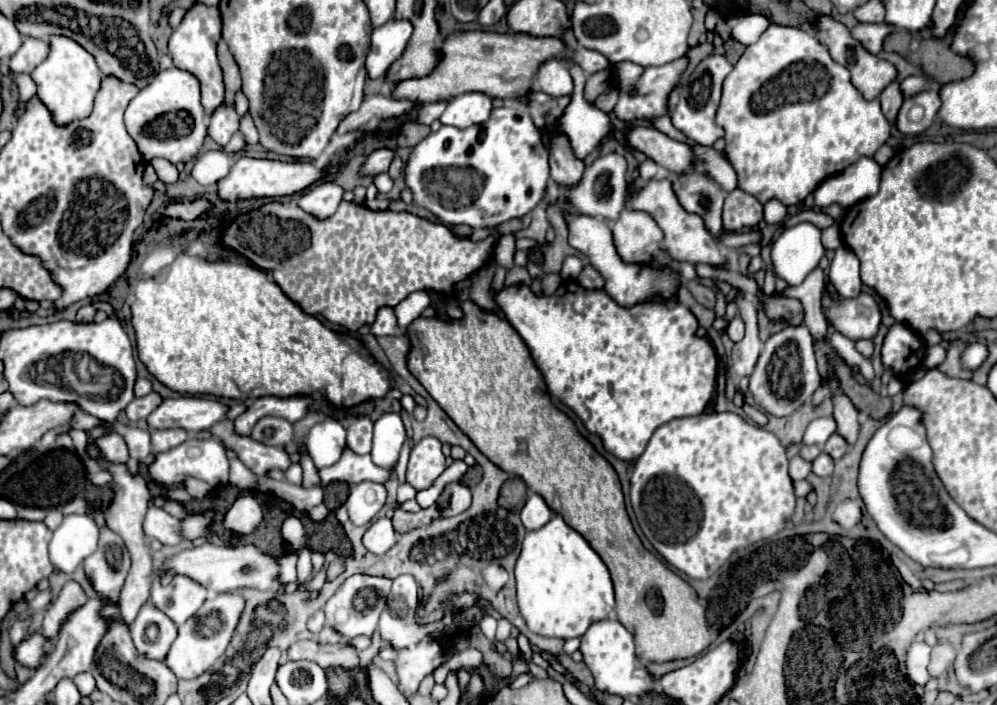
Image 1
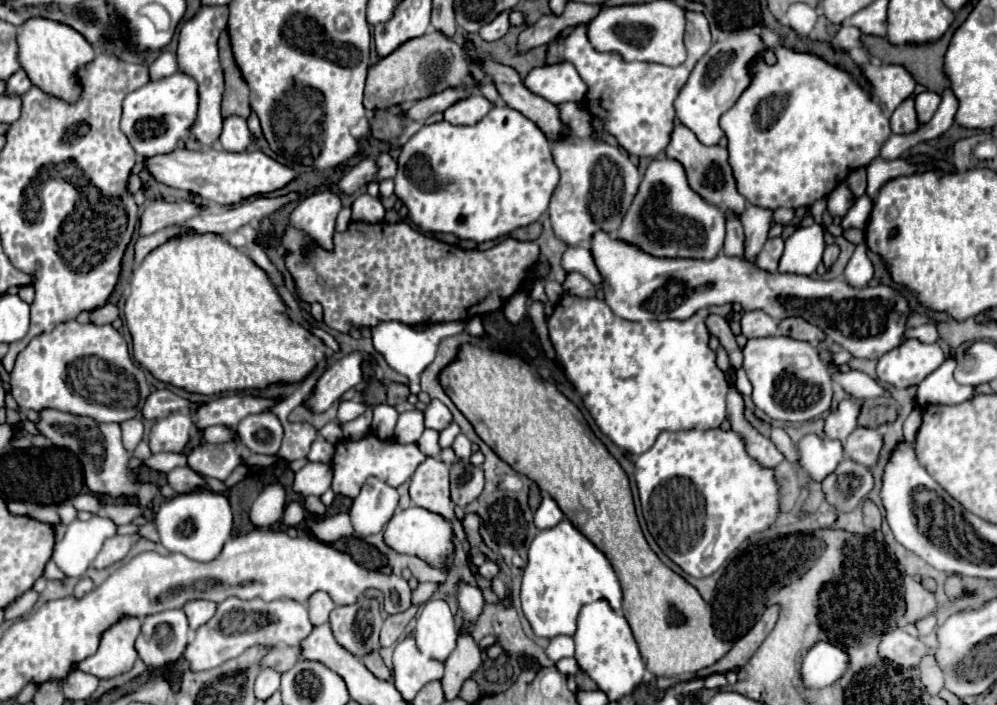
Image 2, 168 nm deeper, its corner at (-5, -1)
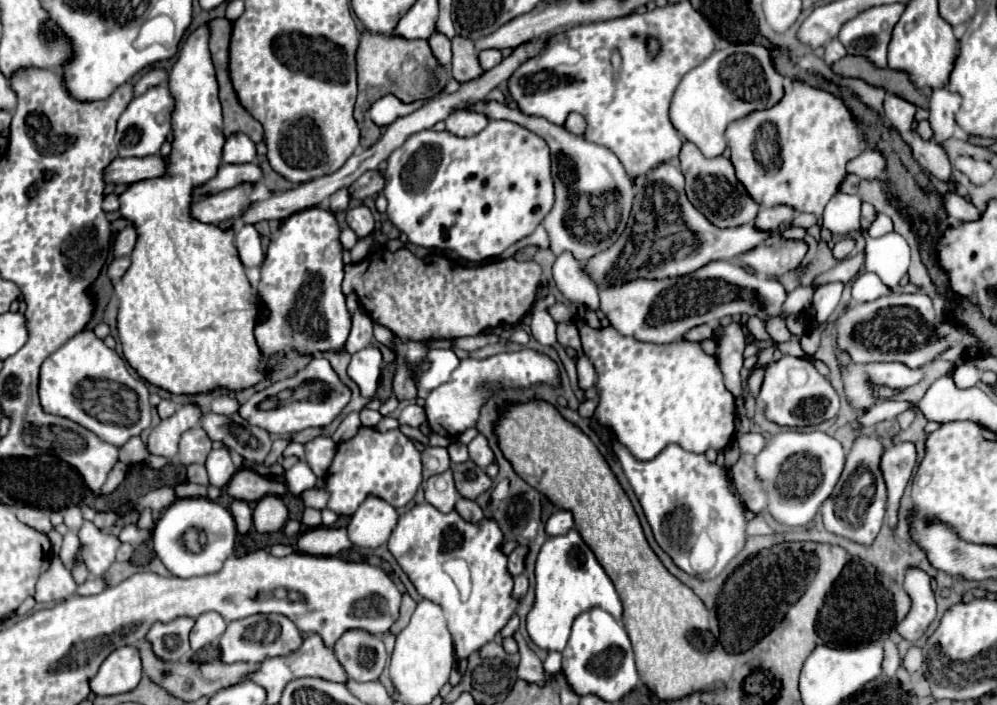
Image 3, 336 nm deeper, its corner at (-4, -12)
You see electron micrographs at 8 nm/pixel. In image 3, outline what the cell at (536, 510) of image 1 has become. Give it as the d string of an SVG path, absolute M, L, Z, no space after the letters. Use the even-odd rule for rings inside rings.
M555 510L551 514L551 518L545 524L545 532L547 536L559 536L559 534L567 534L573 528L573 516L567 510Z

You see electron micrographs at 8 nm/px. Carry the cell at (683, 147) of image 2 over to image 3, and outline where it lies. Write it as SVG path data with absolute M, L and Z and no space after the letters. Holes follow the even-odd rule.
M685 142L679 152L679 162L681 162L681 172L685 174L685 182L687 182L685 184L687 198L709 222L713 222L719 228L735 228L735 226L755 220L759 206L751 202L749 194L743 190L741 182L735 178L731 160L723 156L705 158L693 142Z

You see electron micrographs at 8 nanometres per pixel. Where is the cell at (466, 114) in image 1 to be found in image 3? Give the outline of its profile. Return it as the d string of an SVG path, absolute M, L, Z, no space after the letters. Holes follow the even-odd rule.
M457 110L457 112L449 114L445 124L447 124L447 132L451 132L453 136L469 138L469 136L477 136L489 124L489 120L483 118L483 114Z

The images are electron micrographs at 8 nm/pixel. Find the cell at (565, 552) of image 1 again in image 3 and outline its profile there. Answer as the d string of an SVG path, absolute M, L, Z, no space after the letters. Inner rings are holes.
M575 528L563 536L551 536L545 540L535 564L535 582L535 602L527 614L527 632L543 650L561 652L569 640L573 620L593 606L607 610L617 622L621 620L623 608L619 594Z

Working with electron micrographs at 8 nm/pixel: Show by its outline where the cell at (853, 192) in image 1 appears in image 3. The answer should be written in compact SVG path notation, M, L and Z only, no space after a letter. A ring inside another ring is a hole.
M947 190L941 198L943 198L943 208L947 216L955 218L955 222L979 218L979 210L971 202L967 202L963 196L959 196L955 190Z

